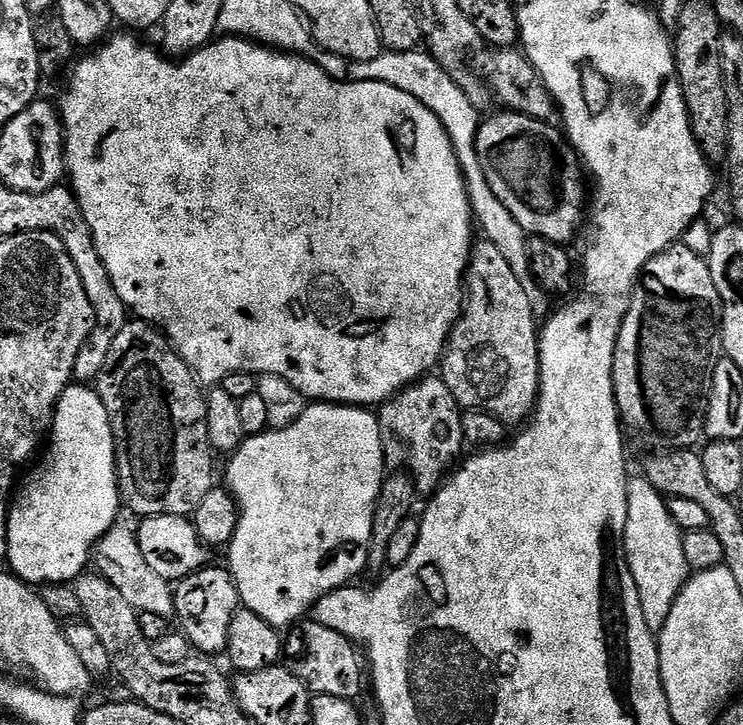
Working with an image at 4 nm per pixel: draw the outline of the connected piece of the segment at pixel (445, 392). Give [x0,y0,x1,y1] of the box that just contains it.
[378,374,466,494]

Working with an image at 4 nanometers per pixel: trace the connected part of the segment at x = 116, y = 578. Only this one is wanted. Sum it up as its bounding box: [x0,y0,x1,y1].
[94,522,174,617]

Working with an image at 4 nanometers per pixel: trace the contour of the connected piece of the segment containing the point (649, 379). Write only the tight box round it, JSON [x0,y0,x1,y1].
[612,247,722,450]

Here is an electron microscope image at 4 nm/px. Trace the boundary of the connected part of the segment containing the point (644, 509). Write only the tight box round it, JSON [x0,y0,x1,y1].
[624,478,690,634]

